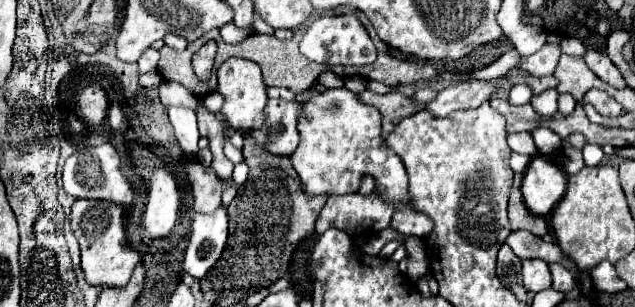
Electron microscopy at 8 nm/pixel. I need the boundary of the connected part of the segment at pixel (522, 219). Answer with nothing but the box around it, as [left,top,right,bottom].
[509,174,547,238]

